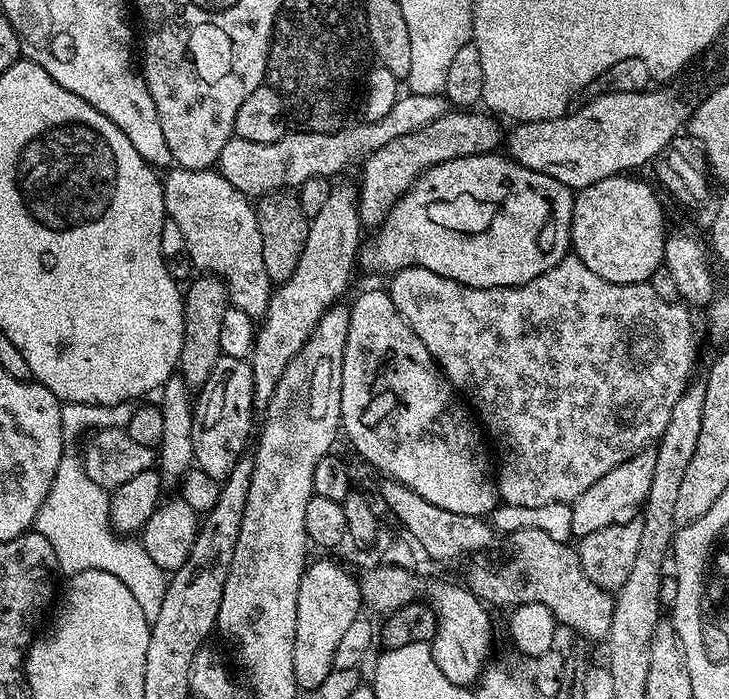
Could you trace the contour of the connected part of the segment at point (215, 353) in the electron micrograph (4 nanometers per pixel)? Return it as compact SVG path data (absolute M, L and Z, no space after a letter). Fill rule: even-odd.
M197 275L187 287L182 292L184 333L182 334L182 354L178 365L178 375L184 379L184 384L188 389L199 390L210 378L210 370L214 370L214 362L218 362L220 357L222 317L226 315L230 301L226 286L216 276Z

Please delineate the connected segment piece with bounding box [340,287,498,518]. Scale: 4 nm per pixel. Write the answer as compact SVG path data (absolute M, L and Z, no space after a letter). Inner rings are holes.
M383 287L372 288L369 292L364 292L356 301L351 301L350 311L348 313L348 333L346 334L346 354L342 358L342 414L340 422L343 435L348 435L351 447L360 455L365 462L370 464L377 473L383 474L389 480L397 480L400 484L410 486L426 502L434 502L434 506L442 506L442 510L454 510L454 514L466 514L467 516L487 517L498 507L498 493L496 490L496 478L494 475L494 460L490 455L489 445L482 435L482 428L475 419L472 420L444 420L444 415L452 408L452 396L454 389L452 384L444 377L444 373L436 367L435 360L422 346L422 338L410 330L410 326L398 314L391 296Z

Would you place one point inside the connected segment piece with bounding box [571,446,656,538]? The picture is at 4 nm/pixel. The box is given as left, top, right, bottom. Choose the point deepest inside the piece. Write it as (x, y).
(618, 497)

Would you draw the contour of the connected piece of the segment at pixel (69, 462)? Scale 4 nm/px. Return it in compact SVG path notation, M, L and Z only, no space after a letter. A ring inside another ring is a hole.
M66 454L62 462L58 462L58 474L54 474L50 494L46 494L46 502L42 502L38 510L35 531L50 542L57 569L61 573L106 570L106 574L114 574L114 578L130 586L130 594L134 594L138 606L142 606L142 614L152 621L158 618L169 577L154 563L154 558L144 555L144 546L139 539L121 538L113 532L112 523L108 520L109 499L105 488L86 478L79 455Z

